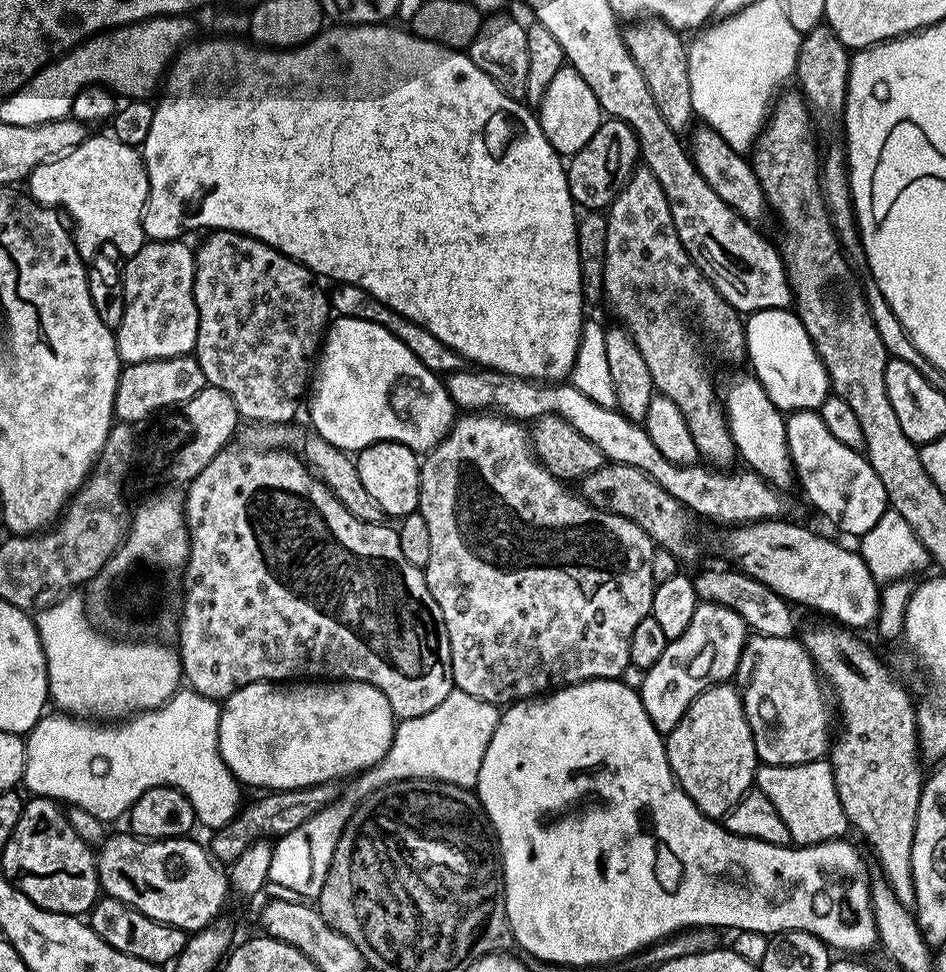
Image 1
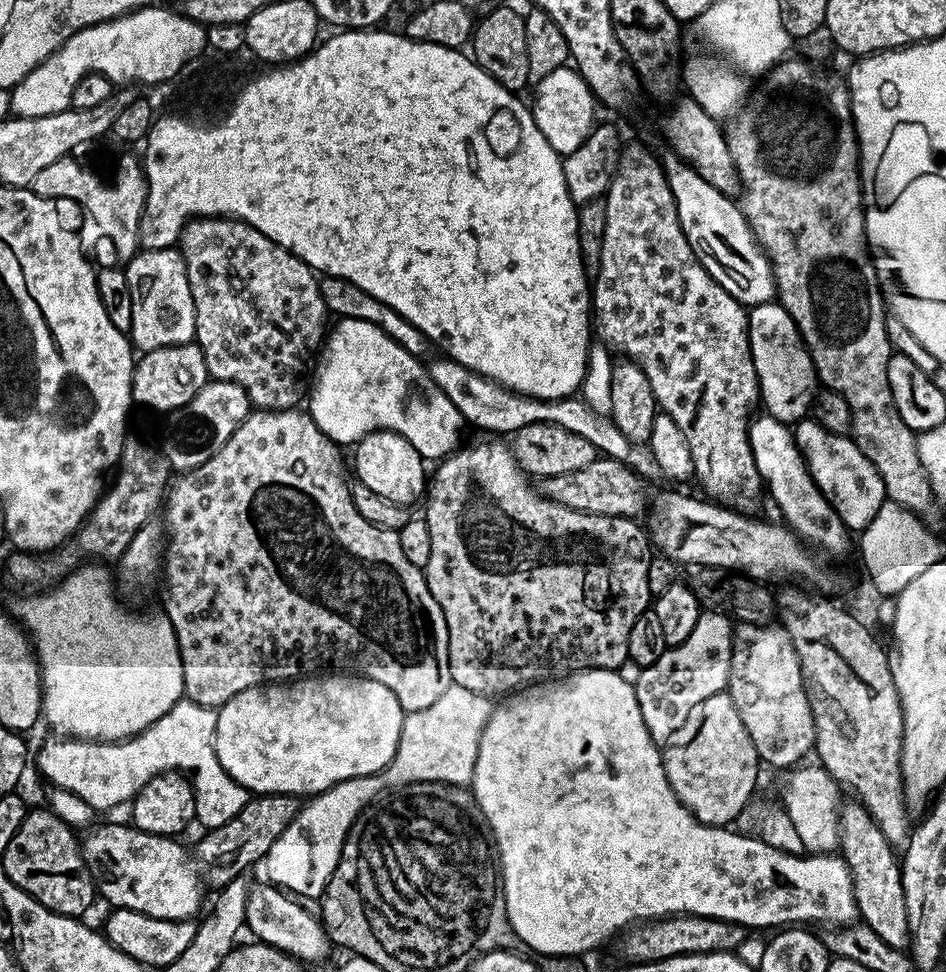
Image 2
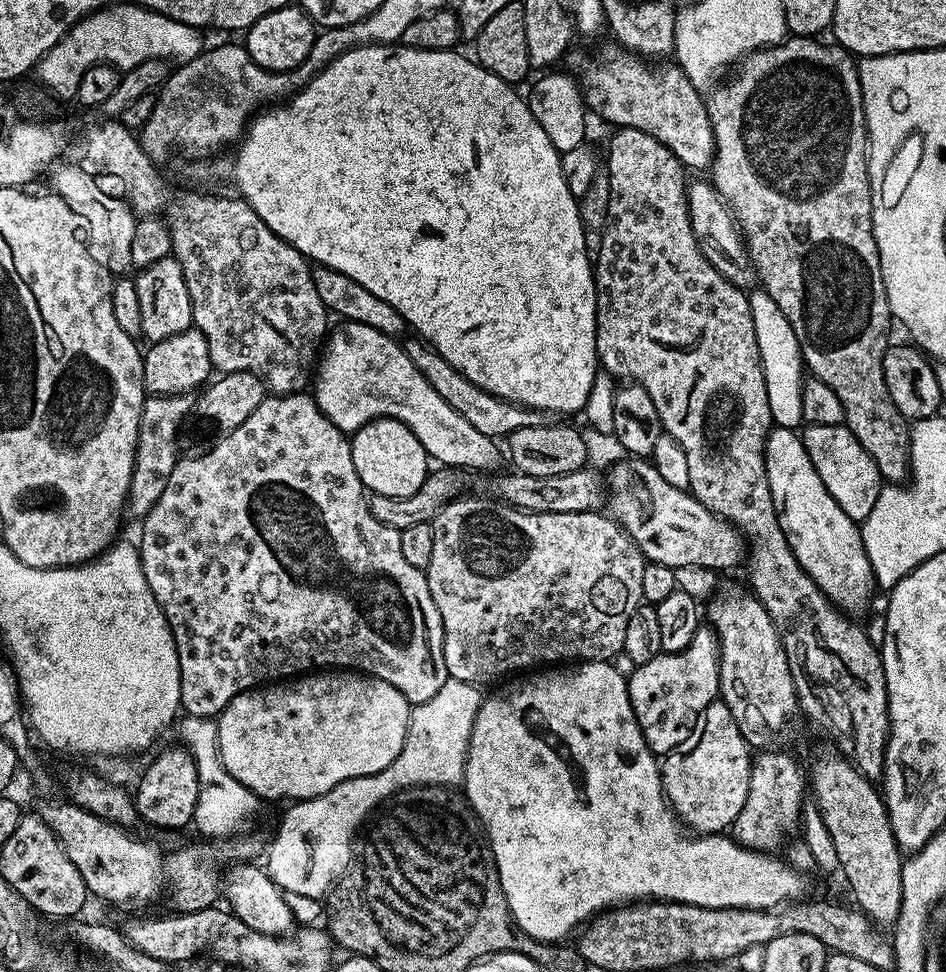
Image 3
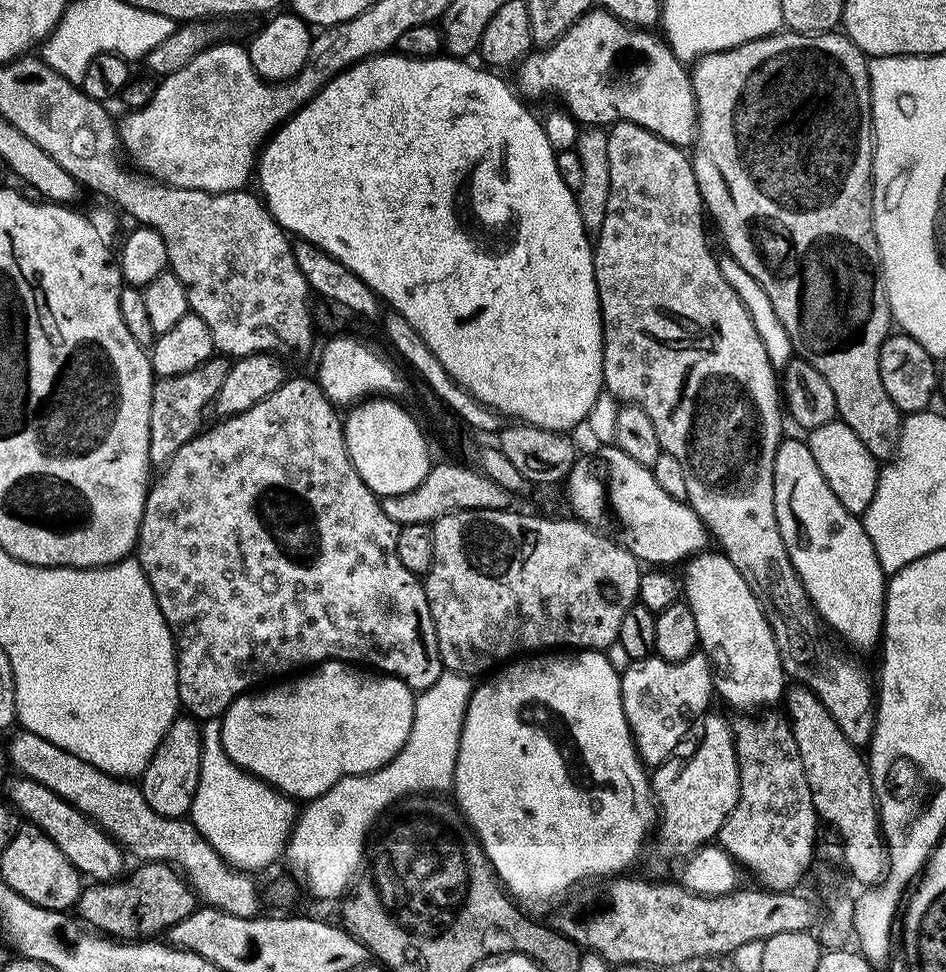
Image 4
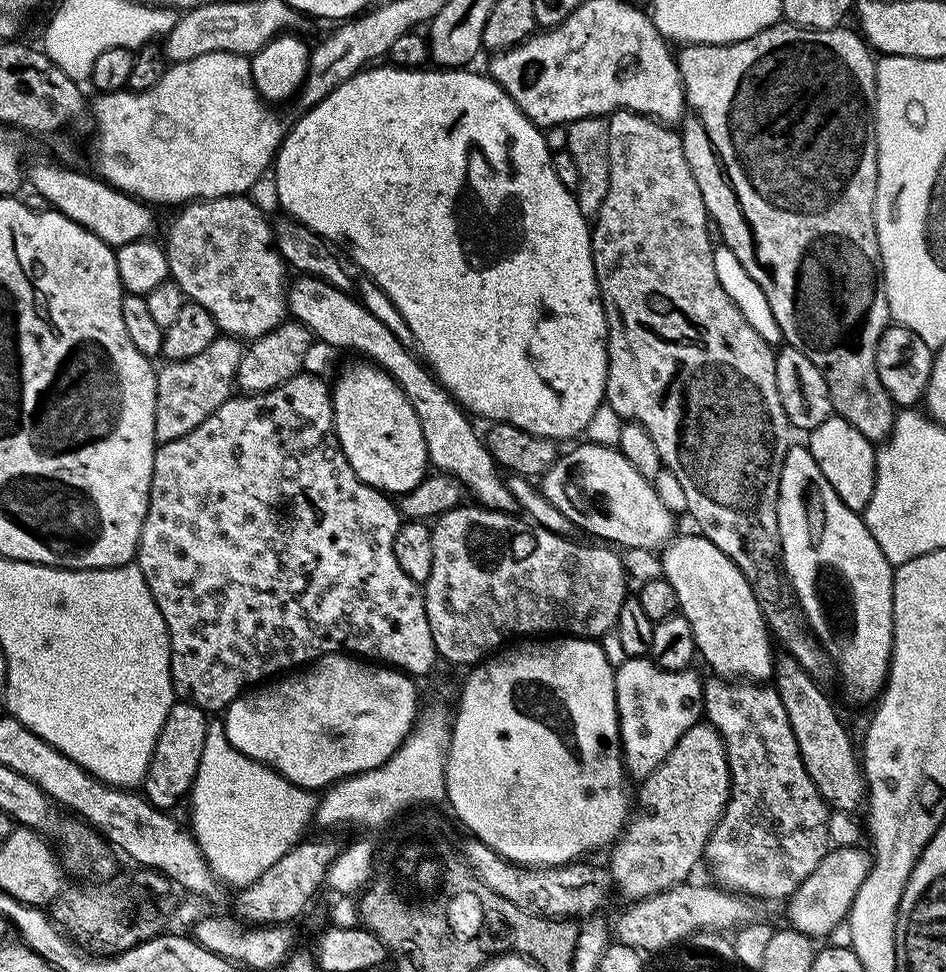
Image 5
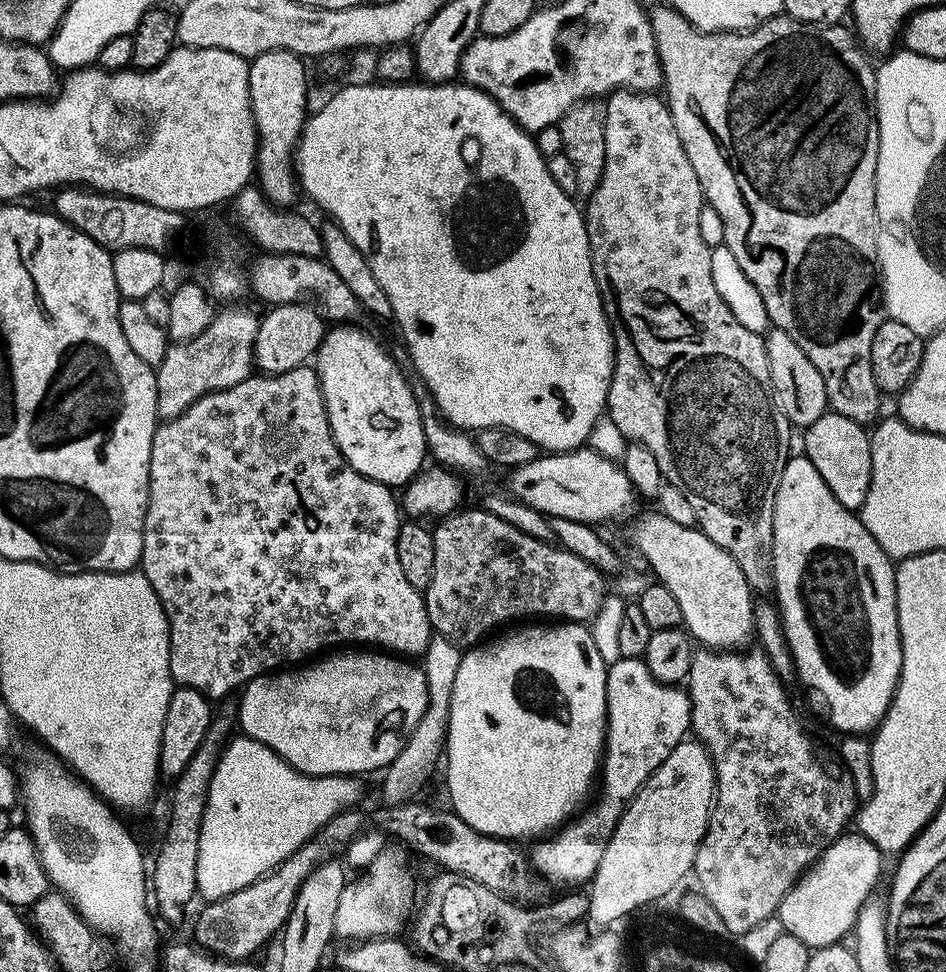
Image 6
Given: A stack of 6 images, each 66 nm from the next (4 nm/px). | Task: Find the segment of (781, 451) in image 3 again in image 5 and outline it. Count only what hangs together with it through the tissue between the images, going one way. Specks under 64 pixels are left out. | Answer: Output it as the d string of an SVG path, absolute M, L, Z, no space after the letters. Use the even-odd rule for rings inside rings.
M806 446L789 447L782 462L778 486L778 530L780 531L780 559L784 575L792 585L800 613L809 632L816 637L827 659L836 667L840 684L852 700L872 700L879 697L887 679L888 666L892 663L892 578L894 565L882 554L882 546L874 542L874 534L866 526L861 513L850 510L834 494L834 486L826 482L818 462Z

